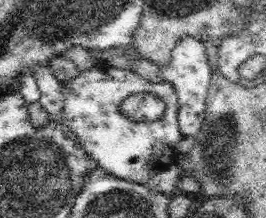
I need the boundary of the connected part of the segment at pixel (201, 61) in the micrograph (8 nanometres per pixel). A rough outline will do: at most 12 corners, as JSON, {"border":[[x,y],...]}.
{"border":[[184,37],[160,78],[178,96],[183,136],[202,129],[212,70],[205,43]]}

